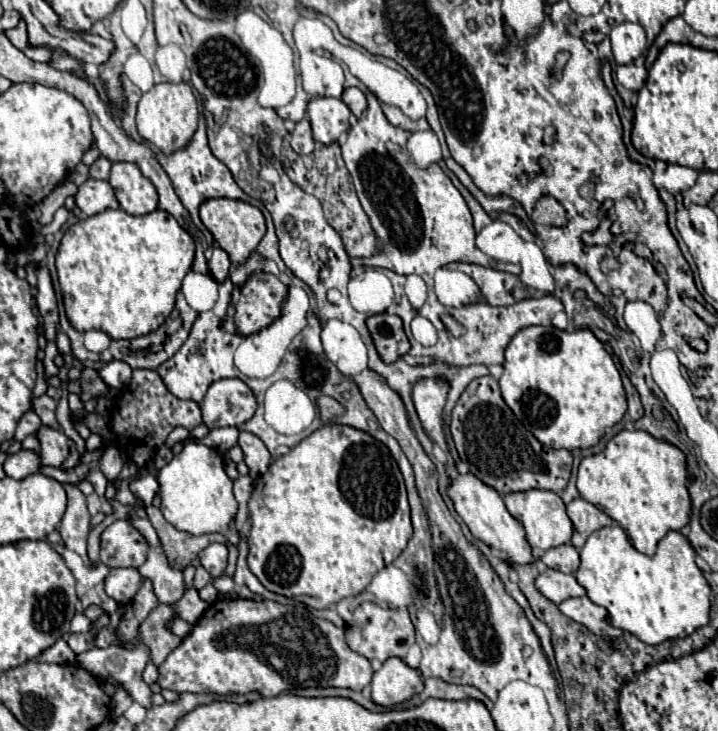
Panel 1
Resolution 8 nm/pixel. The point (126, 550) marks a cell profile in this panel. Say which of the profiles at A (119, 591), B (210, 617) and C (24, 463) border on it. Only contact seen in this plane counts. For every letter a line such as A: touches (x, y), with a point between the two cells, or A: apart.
A: touches (124, 567)
B: apart
C: apart

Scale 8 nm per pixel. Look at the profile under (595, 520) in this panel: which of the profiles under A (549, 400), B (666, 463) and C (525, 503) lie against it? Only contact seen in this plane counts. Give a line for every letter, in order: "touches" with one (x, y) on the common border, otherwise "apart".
A: apart
B: touches (598, 507)
C: touches (571, 522)

